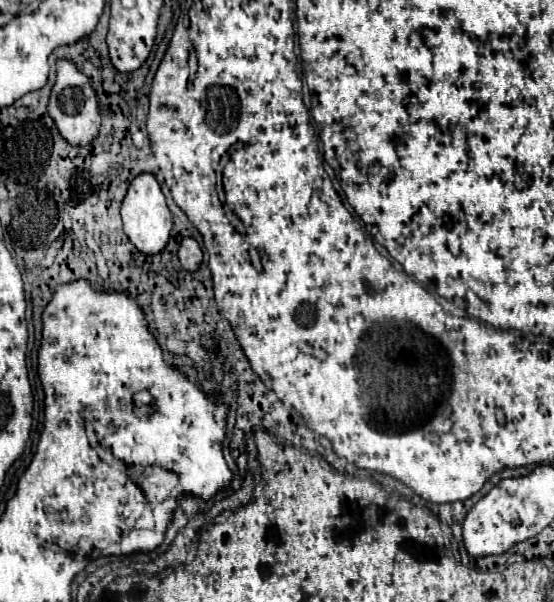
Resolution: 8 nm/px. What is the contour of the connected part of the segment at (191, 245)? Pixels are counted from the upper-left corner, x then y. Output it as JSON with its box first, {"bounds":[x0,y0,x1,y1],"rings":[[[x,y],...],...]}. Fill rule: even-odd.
{"bounds":[179,237,203,271],"rings":[[[185,237],[181,241],[181,247],[179,247],[179,261],[181,265],[187,269],[187,271],[197,271],[199,265],[201,265],[201,259],[203,259],[203,251],[199,247],[199,243],[191,237]]]}

